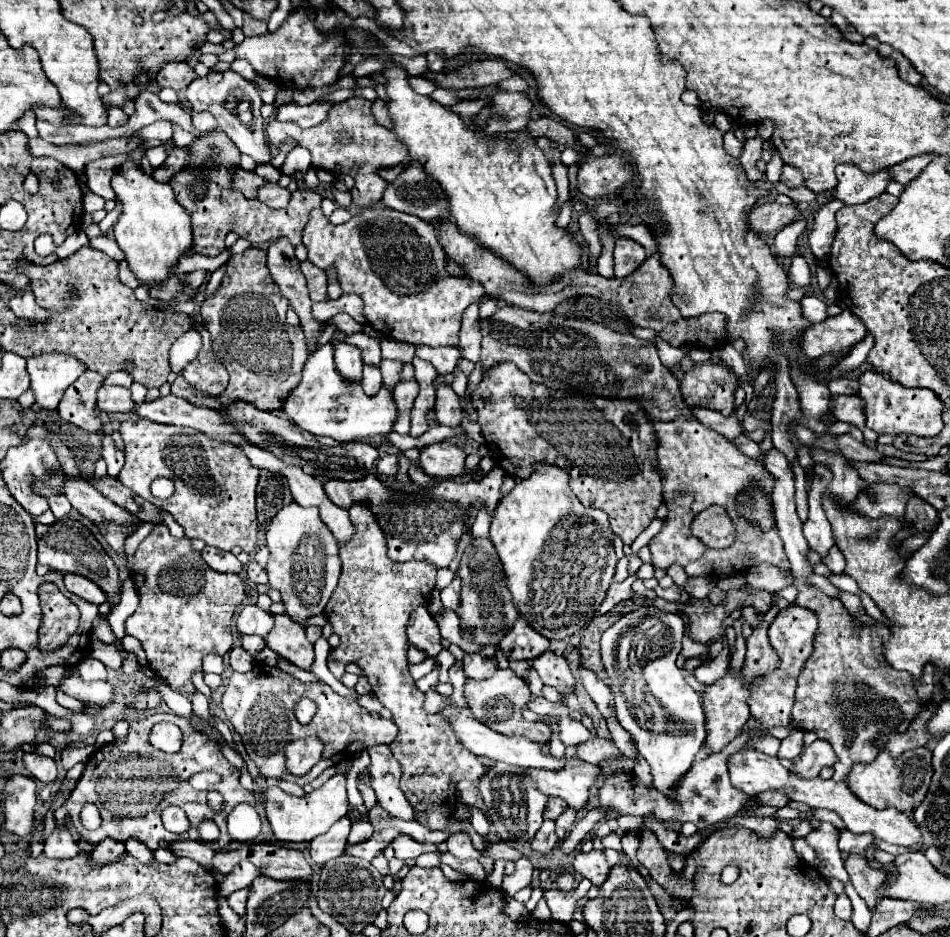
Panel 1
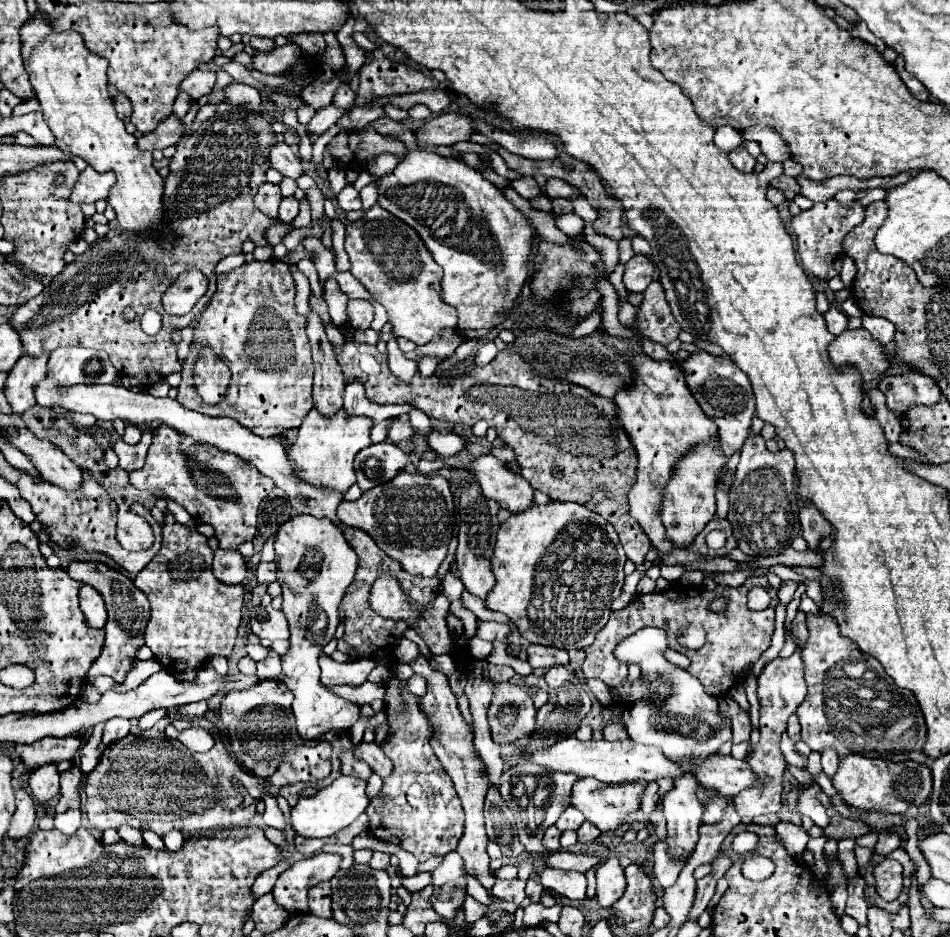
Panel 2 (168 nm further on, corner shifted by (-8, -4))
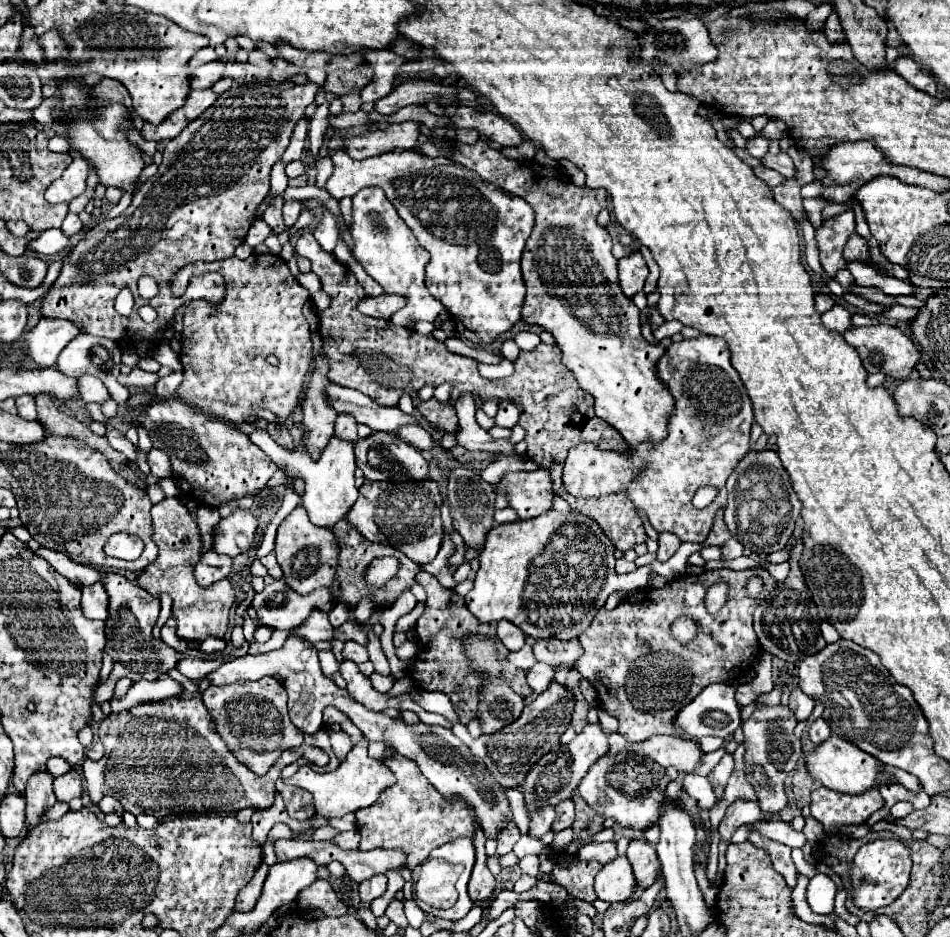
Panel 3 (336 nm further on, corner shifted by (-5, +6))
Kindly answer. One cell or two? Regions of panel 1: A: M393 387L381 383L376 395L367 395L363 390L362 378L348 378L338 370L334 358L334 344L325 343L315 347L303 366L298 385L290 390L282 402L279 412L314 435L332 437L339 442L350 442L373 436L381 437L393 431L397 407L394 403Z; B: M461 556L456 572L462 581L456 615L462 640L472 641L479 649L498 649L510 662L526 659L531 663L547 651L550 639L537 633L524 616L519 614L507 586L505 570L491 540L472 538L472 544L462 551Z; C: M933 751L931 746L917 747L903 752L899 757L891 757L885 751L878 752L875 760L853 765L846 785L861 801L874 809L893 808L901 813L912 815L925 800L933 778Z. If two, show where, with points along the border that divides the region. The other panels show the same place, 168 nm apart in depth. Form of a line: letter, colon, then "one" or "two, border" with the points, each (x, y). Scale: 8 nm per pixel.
A: one
B: two, border (522, 616), (500, 639), (496, 645), (497, 648)
C: one

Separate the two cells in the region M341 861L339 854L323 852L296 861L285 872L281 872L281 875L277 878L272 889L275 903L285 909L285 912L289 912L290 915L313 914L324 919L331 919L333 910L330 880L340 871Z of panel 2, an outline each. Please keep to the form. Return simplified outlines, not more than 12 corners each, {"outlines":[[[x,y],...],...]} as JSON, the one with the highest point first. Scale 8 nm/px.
{"outlines":[[[323,853],[281,872],[274,901],[308,914],[308,892],[340,871],[341,856]],[[330,881],[308,892],[308,914],[333,917]]]}

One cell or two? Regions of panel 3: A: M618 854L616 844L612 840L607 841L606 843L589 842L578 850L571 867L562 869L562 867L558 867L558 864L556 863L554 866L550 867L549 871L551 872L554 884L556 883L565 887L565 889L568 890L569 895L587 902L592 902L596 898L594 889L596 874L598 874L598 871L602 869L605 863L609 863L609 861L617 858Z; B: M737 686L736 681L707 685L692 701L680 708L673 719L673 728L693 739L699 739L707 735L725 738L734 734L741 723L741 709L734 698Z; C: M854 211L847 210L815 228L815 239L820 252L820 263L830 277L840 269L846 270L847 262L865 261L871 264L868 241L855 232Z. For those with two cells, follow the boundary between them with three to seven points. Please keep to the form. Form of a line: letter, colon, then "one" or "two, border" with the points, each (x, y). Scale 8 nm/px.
A: two, border (575, 858), (595, 859), (602, 865)
B: one
C: two, border (854, 231), (845, 242), (842, 250), (842, 256), (846, 262)

